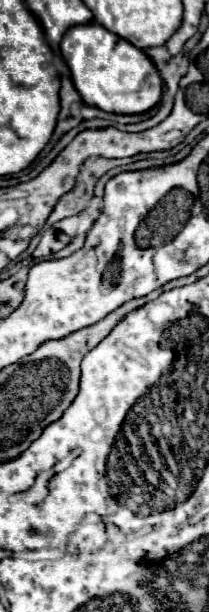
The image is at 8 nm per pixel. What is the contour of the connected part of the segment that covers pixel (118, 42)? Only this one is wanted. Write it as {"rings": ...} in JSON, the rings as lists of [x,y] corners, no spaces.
{"rings":[[[98,22],[72,26],[60,42],[60,52],[72,72],[72,82],[82,100],[104,112],[142,114],[162,96],[162,78],[152,60],[124,38],[108,32]]]}

